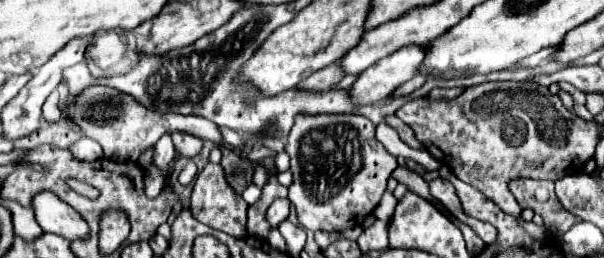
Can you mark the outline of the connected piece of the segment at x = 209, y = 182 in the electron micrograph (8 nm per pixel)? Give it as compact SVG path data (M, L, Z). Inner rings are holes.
M208 163L196 177L192 195L190 195L190 213L200 223L220 229L232 237L244 237L246 235L246 209L248 203L242 199L240 193L232 189L232 185L226 181L226 173L220 163Z

